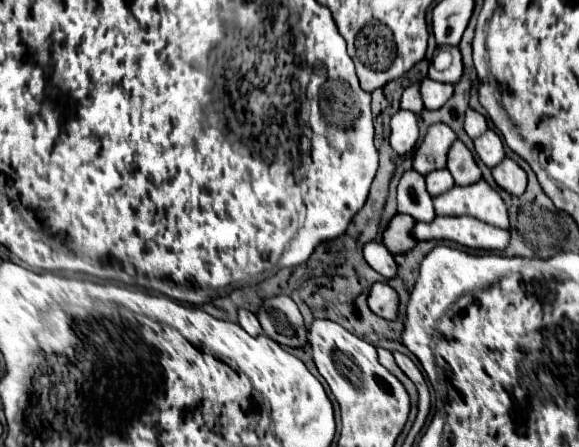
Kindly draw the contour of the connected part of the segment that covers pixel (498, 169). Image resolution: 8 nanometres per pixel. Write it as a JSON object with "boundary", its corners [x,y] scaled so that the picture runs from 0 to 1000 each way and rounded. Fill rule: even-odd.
{"boundary":[[[870,356],[850,378],[850,391],[857,409],[884,436],[902,436],[908,423],[908,383],[888,356]]]}

